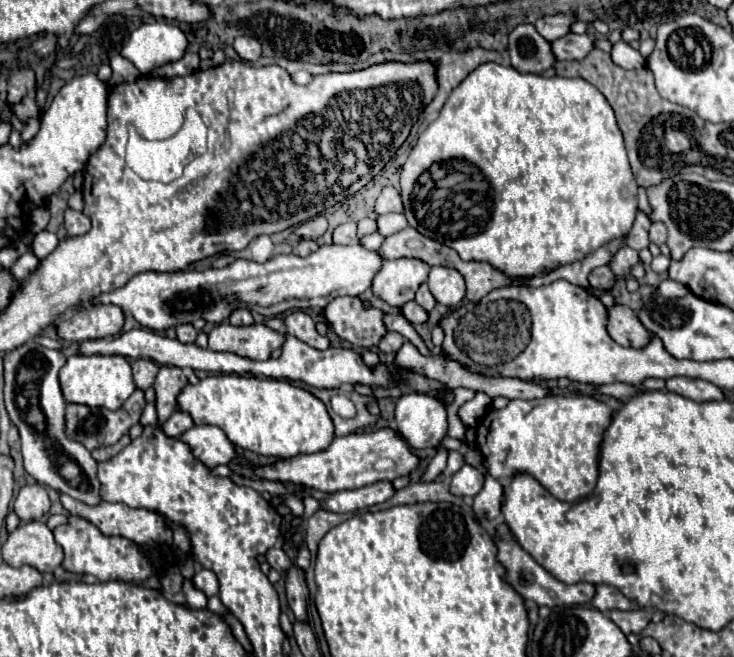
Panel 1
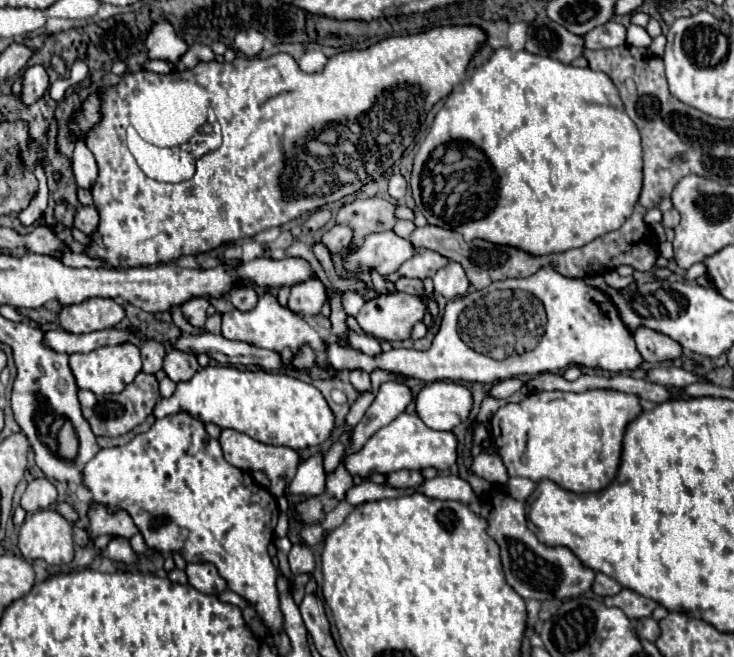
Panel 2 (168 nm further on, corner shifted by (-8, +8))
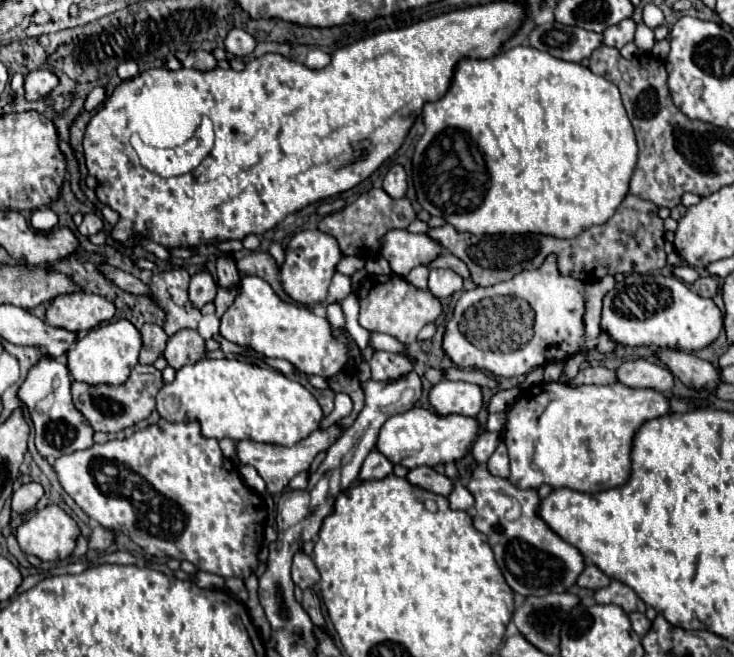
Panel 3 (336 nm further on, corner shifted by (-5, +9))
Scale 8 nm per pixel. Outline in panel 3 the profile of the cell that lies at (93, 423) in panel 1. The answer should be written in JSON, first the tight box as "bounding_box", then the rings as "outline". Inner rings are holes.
{"bounding_box":[71,365,163,433],"outline":[[[137,365],[123,385],[87,385],[73,381],[71,395],[75,407],[85,415],[85,419],[91,423],[95,431],[117,433],[123,431],[125,427],[141,423],[151,415],[151,411],[155,409],[155,395],[159,393],[161,387],[163,379],[159,369],[155,369],[153,365]]]}

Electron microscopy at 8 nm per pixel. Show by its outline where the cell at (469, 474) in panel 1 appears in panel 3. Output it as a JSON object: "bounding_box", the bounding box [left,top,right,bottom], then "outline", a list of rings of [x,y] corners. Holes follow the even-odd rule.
{"bounding_box":[487,443,509,477],"outline":[[[501,443],[495,453],[491,455],[491,459],[487,461],[487,467],[493,475],[497,477],[509,477],[509,455],[507,455],[507,447],[505,443]]]}

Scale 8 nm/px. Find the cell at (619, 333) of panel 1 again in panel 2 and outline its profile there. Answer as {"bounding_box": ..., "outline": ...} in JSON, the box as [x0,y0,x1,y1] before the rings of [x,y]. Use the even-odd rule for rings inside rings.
{"bounding_box":[634,326,682,362],"outline":[[[646,326],[636,328],[634,338],[636,338],[636,344],[638,344],[638,352],[648,362],[676,360],[682,354],[682,346],[678,342],[674,342],[670,336],[660,334],[656,330],[650,330]]]}

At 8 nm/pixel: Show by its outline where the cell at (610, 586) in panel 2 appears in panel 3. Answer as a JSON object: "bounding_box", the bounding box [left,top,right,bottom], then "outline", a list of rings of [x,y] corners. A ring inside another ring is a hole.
{"bounding_box":[577,563,609,589],"outline":[[[587,563],[585,569],[581,571],[581,575],[577,577],[577,585],[579,587],[589,587],[589,589],[601,589],[609,585],[609,577],[593,563]]]}

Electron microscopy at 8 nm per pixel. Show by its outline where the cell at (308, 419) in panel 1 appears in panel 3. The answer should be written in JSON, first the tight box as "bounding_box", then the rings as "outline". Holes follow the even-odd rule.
{"bounding_box":[157,359,323,447],"outline":[[[201,359],[193,365],[181,367],[177,377],[161,387],[157,395],[157,411],[169,423],[185,423],[195,419],[201,427],[201,435],[207,439],[253,439],[283,447],[291,447],[305,439],[311,431],[319,429],[323,419],[317,399],[301,383],[287,379],[275,369],[265,369],[239,359]]]}

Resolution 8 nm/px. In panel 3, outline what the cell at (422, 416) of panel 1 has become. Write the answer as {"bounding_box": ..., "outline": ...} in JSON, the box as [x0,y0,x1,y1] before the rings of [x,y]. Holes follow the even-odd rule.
{"bounding_box":[429,381,483,415],"outline":[[[441,381],[429,393],[431,409],[439,415],[477,415],[483,409],[483,391],[479,385],[465,381]]]}

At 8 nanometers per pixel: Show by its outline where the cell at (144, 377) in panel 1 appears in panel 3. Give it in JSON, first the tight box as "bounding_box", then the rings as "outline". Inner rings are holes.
{"bounding_box":[139,323,169,365],"outline":[[[145,323],[141,327],[141,337],[143,337],[143,349],[141,349],[141,355],[139,355],[139,363],[151,365],[151,363],[155,363],[157,357],[163,355],[165,343],[167,343],[169,337],[163,331],[163,327],[159,327],[155,323]]]}

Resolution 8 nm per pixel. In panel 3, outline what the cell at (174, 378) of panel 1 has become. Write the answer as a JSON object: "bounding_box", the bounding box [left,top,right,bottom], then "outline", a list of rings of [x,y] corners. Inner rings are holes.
{"bounding_box":[163,329,205,369],"outline":[[[181,329],[167,341],[163,355],[171,367],[181,369],[183,365],[193,365],[203,359],[205,341],[195,329]]]}

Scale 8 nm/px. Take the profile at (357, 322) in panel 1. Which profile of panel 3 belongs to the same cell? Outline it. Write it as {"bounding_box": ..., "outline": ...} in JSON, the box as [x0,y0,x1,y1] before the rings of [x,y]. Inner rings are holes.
{"bounding_box":[357,273,441,343],"outline":[[[389,273],[389,275],[375,275],[361,281],[357,289],[357,299],[361,305],[359,323],[369,331],[379,331],[397,337],[403,343],[413,343],[417,333],[423,325],[433,323],[441,315],[441,301],[431,295],[427,289],[417,289],[405,277]]]}

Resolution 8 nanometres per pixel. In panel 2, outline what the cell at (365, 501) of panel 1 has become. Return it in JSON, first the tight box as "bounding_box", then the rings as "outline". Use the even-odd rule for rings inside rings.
{"bounding_box":[386,470,424,490],"outline":[[[400,470],[400,472],[392,472],[386,476],[386,486],[390,488],[398,488],[398,490],[404,490],[404,488],[416,488],[424,482],[424,478],[420,476],[420,472],[408,472],[408,470]]]}

